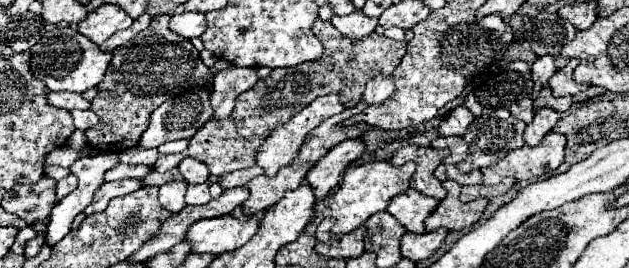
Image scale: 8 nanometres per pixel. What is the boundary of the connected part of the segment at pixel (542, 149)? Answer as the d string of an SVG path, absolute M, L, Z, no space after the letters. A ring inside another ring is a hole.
M550 132L538 146L516 148L494 166L482 168L482 184L500 184L504 176L510 176L518 182L540 178L564 162L564 146L566 136Z

